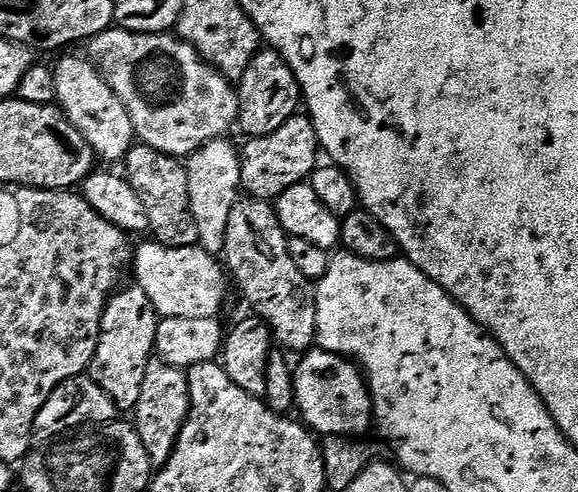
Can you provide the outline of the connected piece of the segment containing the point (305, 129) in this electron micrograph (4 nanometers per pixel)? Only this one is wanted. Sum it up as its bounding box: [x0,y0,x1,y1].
[240,114,319,197]

